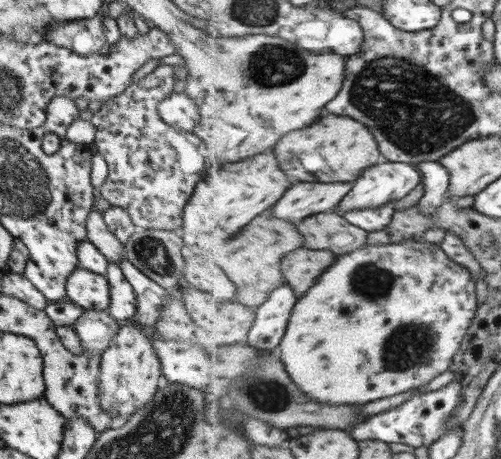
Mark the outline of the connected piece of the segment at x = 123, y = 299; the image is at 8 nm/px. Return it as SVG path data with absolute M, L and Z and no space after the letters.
M109 264L102 276L109 287L109 305L106 310L117 322L131 319L135 314L135 295L130 284L124 279L117 264Z

